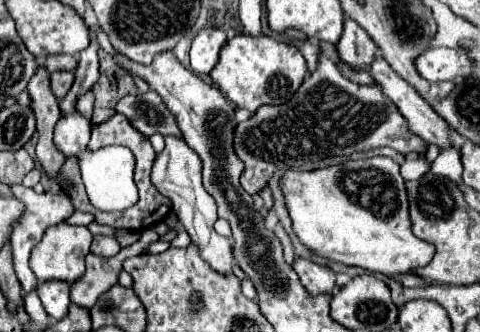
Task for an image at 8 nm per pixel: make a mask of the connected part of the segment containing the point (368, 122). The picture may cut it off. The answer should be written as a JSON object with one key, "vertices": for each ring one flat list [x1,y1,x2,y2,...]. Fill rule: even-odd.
{"vertices":[[319,52,319,62,317,62,315,72,311,72,307,76,307,80,303,80,301,88,287,104,261,106,249,120,239,122,237,132,235,132,235,152,245,162,245,170,241,174,241,184,243,184,245,192,249,192,249,194,261,192,269,184,271,176,277,170,287,170,287,168,291,170,295,166,301,166,307,160,319,162,319,160,337,158,337,156,347,158,355,152,365,152,365,150,381,148,381,146,391,146,401,154,417,152,423,156,427,152,425,140,417,138,407,128,405,118,401,118,401,112,397,110,397,106,383,94,383,90,379,86,353,84,351,80,347,80,341,74,341,70,323,52]]}

